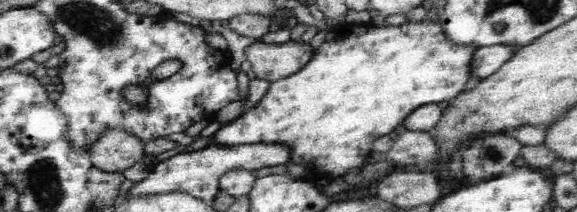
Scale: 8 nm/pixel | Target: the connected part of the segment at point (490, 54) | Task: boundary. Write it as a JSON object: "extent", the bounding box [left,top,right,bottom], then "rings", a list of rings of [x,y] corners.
{"extent":[472,45,517,79],"rings":[[[492,45],[478,47],[475,58],[472,60],[472,77],[484,79],[497,73],[504,63],[507,63],[515,54],[517,48],[509,45]]]}

